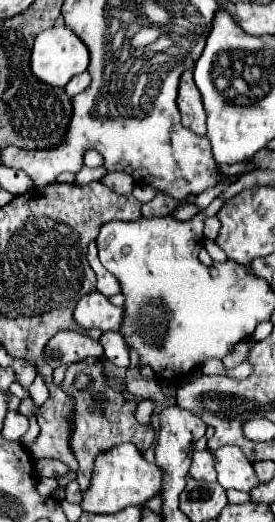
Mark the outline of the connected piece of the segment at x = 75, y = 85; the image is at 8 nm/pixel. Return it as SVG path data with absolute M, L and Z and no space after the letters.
M84 71L84 73L76 75L76 77L66 85L66 93L70 93L70 97L74 97L74 95L82 93L88 85L90 85L90 75L88 75L88 71Z

